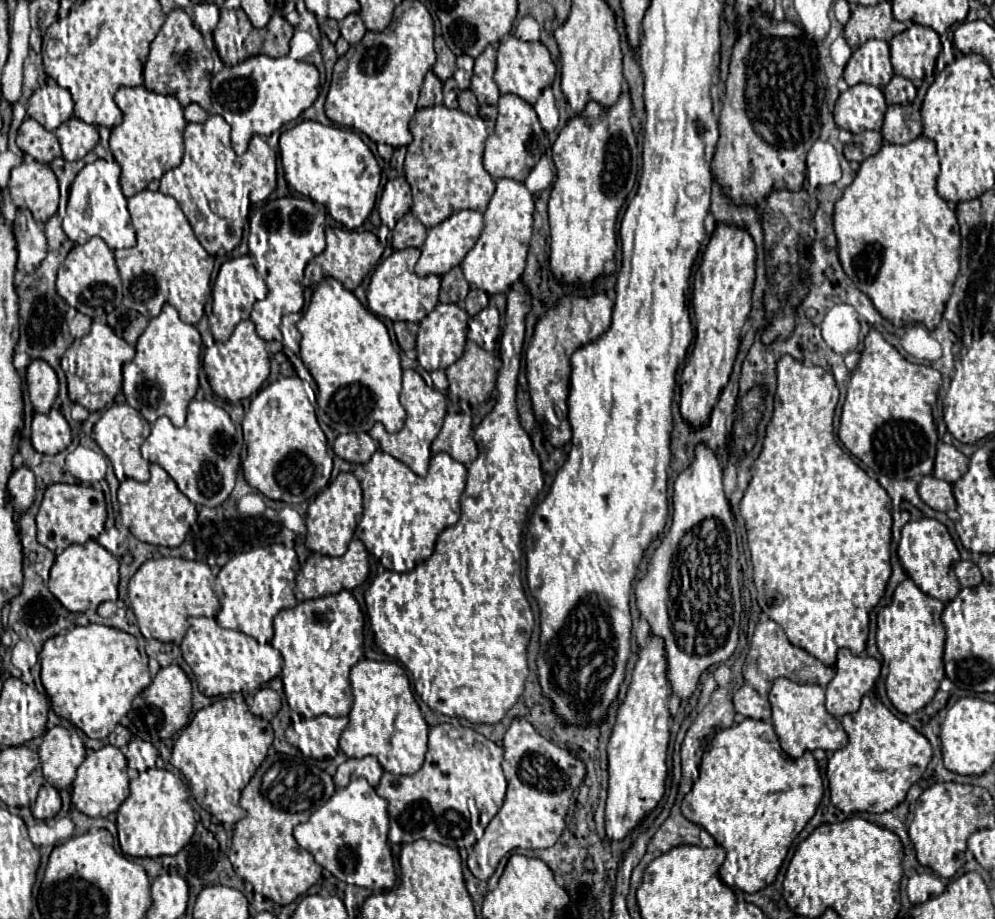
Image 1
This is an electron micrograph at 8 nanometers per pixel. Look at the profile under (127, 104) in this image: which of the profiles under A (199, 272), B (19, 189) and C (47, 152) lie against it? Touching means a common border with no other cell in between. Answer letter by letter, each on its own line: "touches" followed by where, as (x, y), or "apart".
A: touches (137, 192)
B: apart
C: apart

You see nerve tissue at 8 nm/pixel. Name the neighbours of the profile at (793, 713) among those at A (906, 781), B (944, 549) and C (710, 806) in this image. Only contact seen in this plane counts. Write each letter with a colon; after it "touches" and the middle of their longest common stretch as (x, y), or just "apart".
A: touches (846, 736)
B: apart
C: touches (782, 747)

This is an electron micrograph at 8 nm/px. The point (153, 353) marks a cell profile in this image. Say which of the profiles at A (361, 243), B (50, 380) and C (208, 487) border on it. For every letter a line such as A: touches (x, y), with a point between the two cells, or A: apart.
A: apart
B: apart
C: touches (170, 419)

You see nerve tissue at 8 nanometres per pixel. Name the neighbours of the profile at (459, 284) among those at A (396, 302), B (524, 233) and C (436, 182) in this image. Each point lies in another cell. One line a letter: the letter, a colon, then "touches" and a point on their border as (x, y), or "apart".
A: touches (439, 290)
B: touches (465, 276)
C: apart

